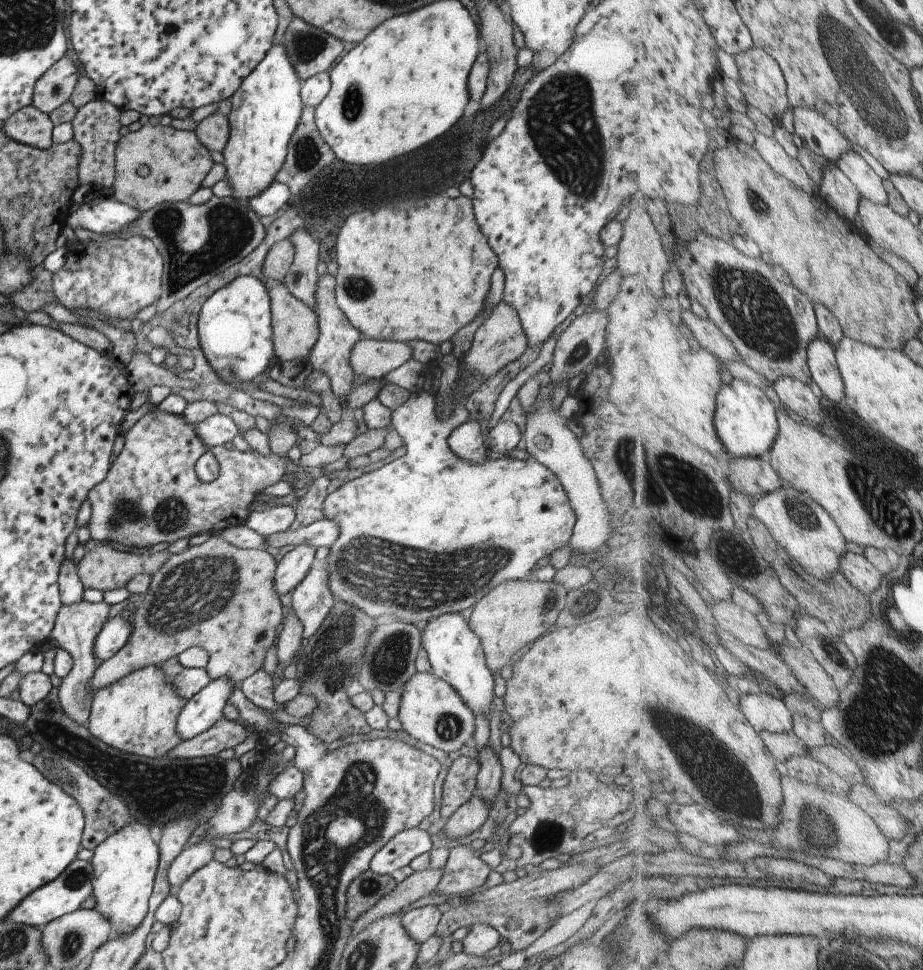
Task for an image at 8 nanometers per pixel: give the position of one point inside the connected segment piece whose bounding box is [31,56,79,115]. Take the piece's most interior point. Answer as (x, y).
(55, 86)

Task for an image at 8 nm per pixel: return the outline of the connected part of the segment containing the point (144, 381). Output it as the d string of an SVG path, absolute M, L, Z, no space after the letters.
M139 352L132 354L130 362L125 365L125 370L128 374L127 382L133 385L135 393L145 388L150 390L153 386L167 386L169 389L177 386L187 390L195 387L192 381L180 378L179 375L174 375L158 365L151 364L147 356Z

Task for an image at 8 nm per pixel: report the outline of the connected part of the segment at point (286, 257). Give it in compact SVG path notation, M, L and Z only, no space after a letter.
M290 238L277 242L269 248L261 266L261 275L266 283L283 282L292 264L293 252Z

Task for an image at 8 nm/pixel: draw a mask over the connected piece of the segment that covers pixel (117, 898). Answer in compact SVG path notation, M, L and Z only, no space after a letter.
M135 821L129 822L94 848L89 860L92 868L90 896L94 898L92 909L110 924L111 938L128 937L144 919L158 860L155 833Z

